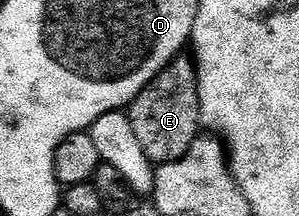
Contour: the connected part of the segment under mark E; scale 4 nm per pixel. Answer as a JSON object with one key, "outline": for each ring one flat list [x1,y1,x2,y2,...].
{"outline":[[178,58,171,61,136,96,127,109,131,130,135,130,135,138,139,138,139,146,143,146,147,158,157,166,183,158,183,154,191,150,191,146,203,132,197,66,192,59,185,59]]}

